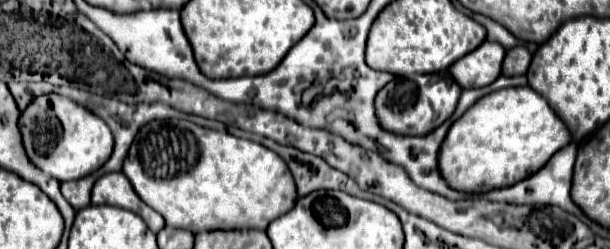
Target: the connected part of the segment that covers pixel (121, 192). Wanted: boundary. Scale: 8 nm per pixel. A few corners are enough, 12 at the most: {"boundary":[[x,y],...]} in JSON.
{"boundary":[[123,173],[99,177],[91,203],[127,207],[151,231],[165,227],[163,217],[139,199]]}

